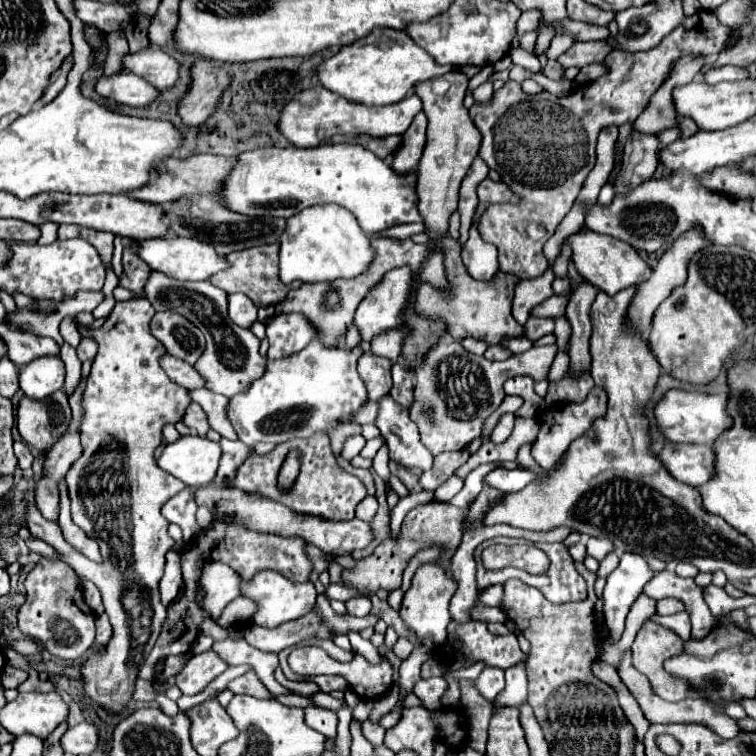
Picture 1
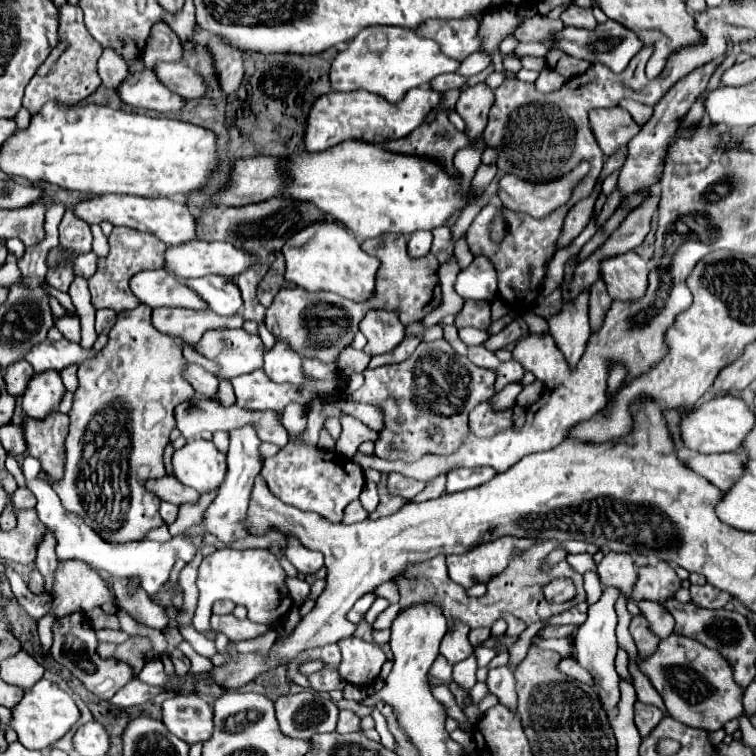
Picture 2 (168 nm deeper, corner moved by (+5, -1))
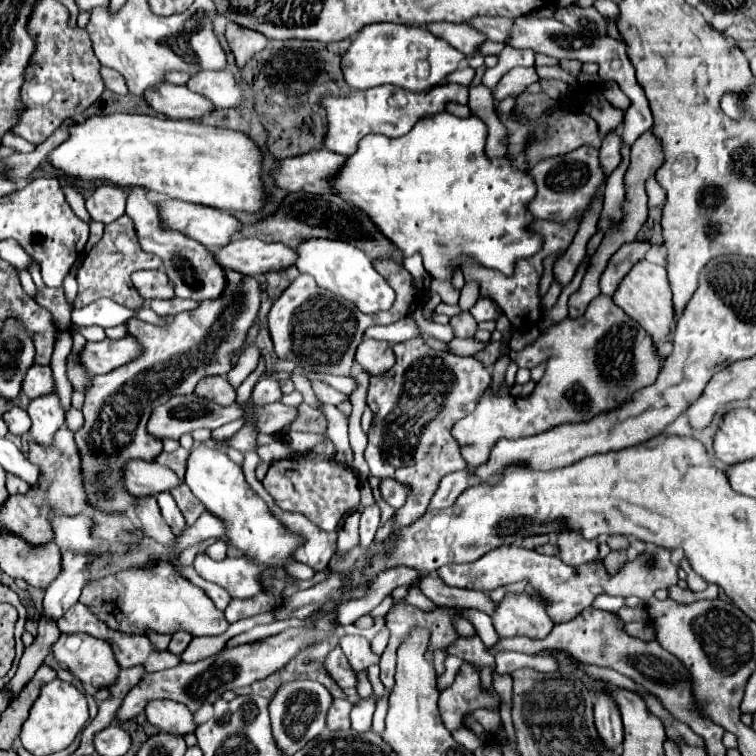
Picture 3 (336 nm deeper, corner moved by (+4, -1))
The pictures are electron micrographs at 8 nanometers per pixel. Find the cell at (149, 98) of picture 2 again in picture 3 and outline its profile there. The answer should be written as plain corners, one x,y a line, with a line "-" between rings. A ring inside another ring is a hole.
168,82
148,90
146,100
156,112
176,120
200,120
214,112
214,106
206,96
196,94
186,86
174,86

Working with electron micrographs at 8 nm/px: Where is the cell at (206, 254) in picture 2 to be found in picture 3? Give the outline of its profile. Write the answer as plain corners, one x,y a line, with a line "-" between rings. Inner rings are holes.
240,238
214,252
214,258
224,268
250,276
260,276
272,270
278,272
294,266
298,254
284,244
268,244
258,238

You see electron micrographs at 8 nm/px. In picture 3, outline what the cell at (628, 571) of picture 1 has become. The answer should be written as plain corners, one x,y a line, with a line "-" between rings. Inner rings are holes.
604,692
594,694
594,722
600,740
608,746
608,750
614,750
618,744
622,744
622,720
620,714
612,702
610,696

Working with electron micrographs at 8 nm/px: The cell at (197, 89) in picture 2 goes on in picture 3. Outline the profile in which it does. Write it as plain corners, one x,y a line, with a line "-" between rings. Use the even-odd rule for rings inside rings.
230,70
196,74
188,80
188,88
208,96
216,108
238,108
244,102
244,90

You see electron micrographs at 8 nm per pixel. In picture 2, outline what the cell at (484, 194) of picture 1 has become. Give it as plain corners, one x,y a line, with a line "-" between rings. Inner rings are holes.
581,162
571,174
567,174
555,182
543,184
543,186
523,182
523,180
517,180
511,174
507,174
499,180
497,196
499,196
501,204
509,210
527,212
533,218
543,218
545,214
553,212
555,208
559,208
561,204
565,204
571,198
573,186
587,172
589,172
589,164

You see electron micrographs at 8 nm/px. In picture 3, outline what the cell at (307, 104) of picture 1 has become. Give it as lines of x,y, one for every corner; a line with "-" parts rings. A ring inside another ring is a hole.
440,84
436,88
424,90
422,94
402,90
396,86
378,86
370,90
354,90
348,96
328,96
322,100
328,112
328,134
326,134
326,148
338,154
352,156
358,150
358,142
366,134
386,134
390,138
398,138
412,130
412,126
424,118
434,116
446,108
448,102
468,104
468,88
458,84

